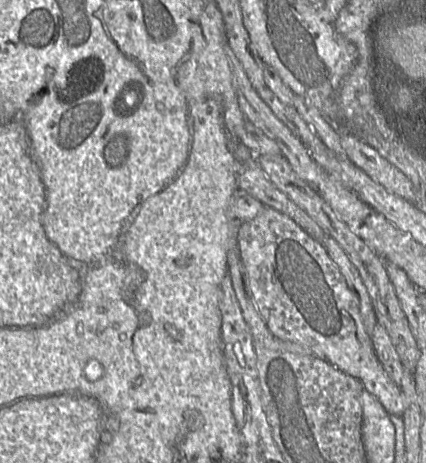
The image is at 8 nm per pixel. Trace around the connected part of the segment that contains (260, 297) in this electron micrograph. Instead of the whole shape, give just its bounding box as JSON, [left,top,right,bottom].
[238,206,406,417]

